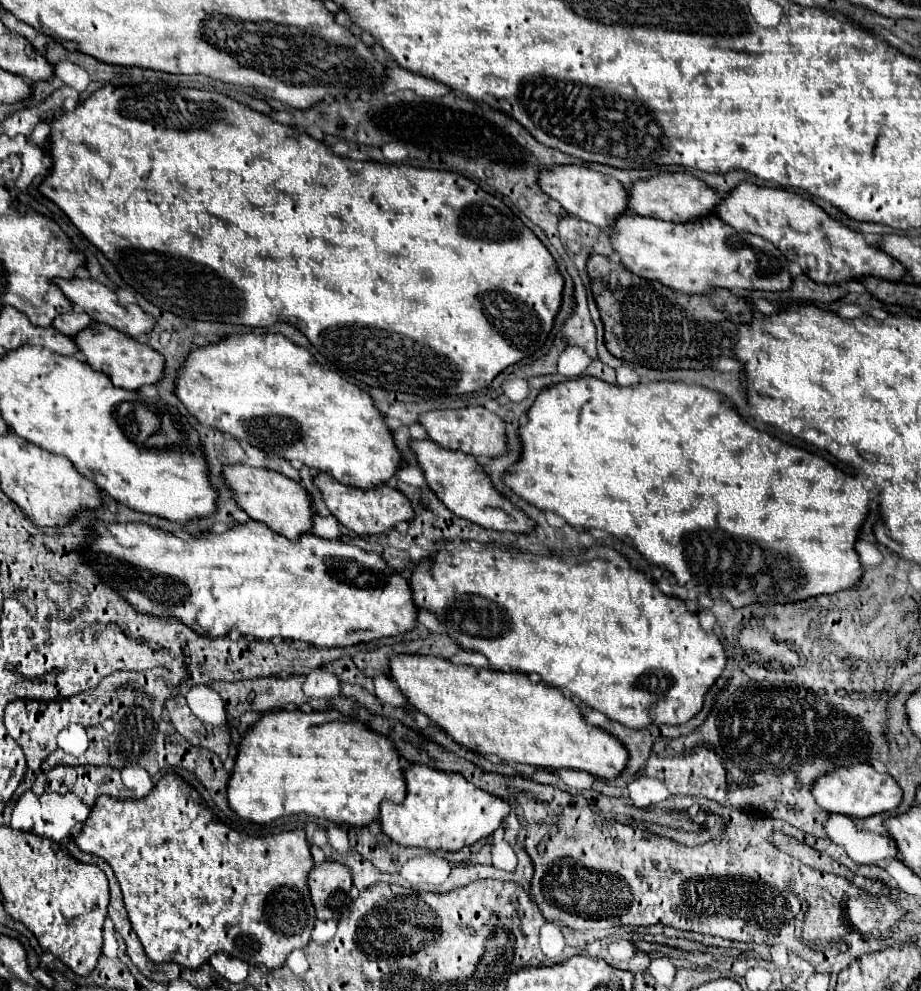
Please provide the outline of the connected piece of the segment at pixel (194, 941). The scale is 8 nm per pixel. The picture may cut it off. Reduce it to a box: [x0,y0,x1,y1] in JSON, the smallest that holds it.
[76,773,316,969]

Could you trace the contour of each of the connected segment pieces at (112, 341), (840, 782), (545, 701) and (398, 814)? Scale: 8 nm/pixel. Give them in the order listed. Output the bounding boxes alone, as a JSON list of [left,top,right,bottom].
[[76,323,164,389],[814,765,902,819],[390,655,628,779],[380,765,510,851]]

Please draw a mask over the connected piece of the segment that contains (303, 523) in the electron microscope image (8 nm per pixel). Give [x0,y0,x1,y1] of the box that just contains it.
[224,463,314,541]

